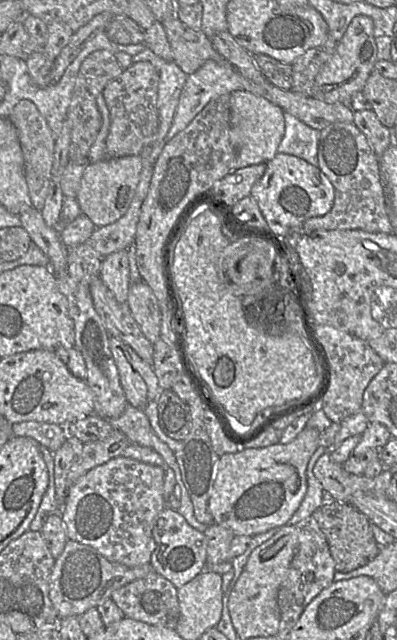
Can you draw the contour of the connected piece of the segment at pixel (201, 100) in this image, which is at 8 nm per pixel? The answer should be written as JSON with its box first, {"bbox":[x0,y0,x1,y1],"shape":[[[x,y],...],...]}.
{"bbox":[163,61,250,142],"shape":[[[206,61],[195,73],[189,75],[181,91],[171,127],[163,139],[169,142],[184,130],[194,117],[214,98],[223,94],[231,94],[237,90],[250,91],[250,81],[242,76],[230,63]]]}

